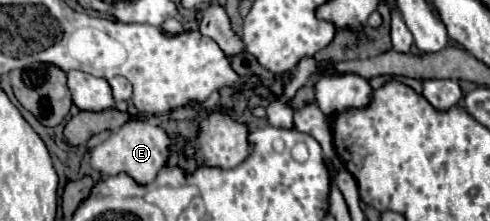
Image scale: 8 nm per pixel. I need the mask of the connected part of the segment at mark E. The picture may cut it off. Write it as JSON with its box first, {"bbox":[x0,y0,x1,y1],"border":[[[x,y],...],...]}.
{"bbox":[89,121,171,185],"border":[[[129,121],[119,131],[111,133],[111,137],[105,143],[97,145],[91,151],[89,163],[91,163],[93,169],[97,169],[103,175],[117,175],[117,173],[125,171],[137,183],[147,185],[147,183],[151,183],[155,179],[155,175],[159,173],[159,169],[169,159],[171,153],[165,149],[169,145],[171,145],[171,139],[169,139],[169,135],[161,127],[151,125],[147,121]]]}

